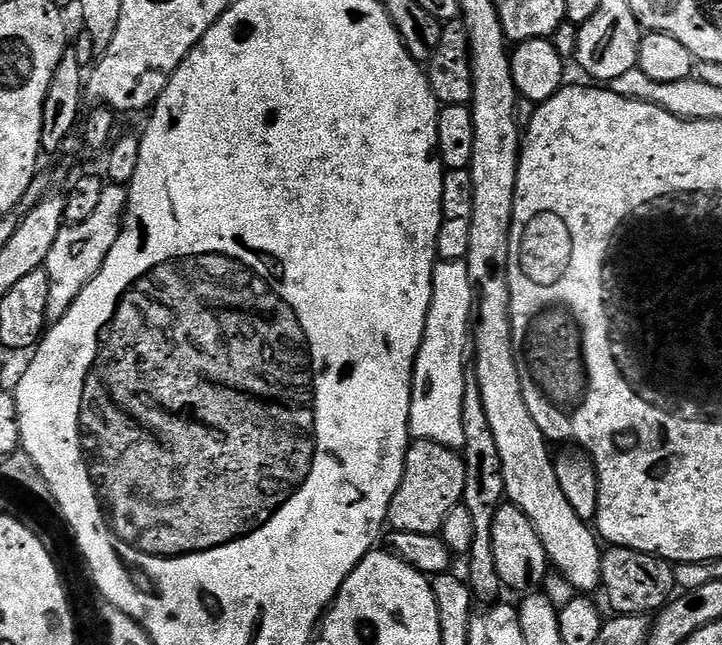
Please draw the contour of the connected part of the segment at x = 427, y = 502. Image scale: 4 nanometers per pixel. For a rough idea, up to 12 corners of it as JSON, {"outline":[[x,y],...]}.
{"outline":[[418,440],[388,507],[394,532],[436,534],[464,499],[464,460]]}

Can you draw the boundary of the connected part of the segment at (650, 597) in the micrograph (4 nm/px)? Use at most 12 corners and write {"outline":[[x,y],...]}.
{"outline":[[612,546],[600,588],[613,613],[652,614],[673,595],[674,568]]}

